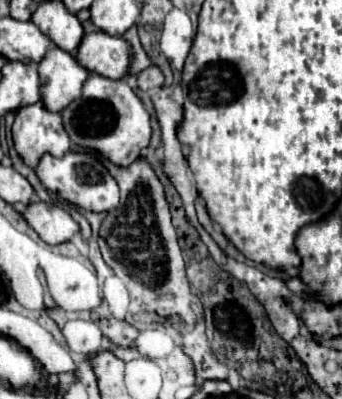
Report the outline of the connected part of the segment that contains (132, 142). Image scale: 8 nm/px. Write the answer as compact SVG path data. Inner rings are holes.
M91 74L91 78L83 84L83 94L61 114L63 126L67 126L67 134L73 144L97 150L115 166L129 166L135 162L141 148L145 148L151 140L151 118L143 108L143 102L123 80Z

